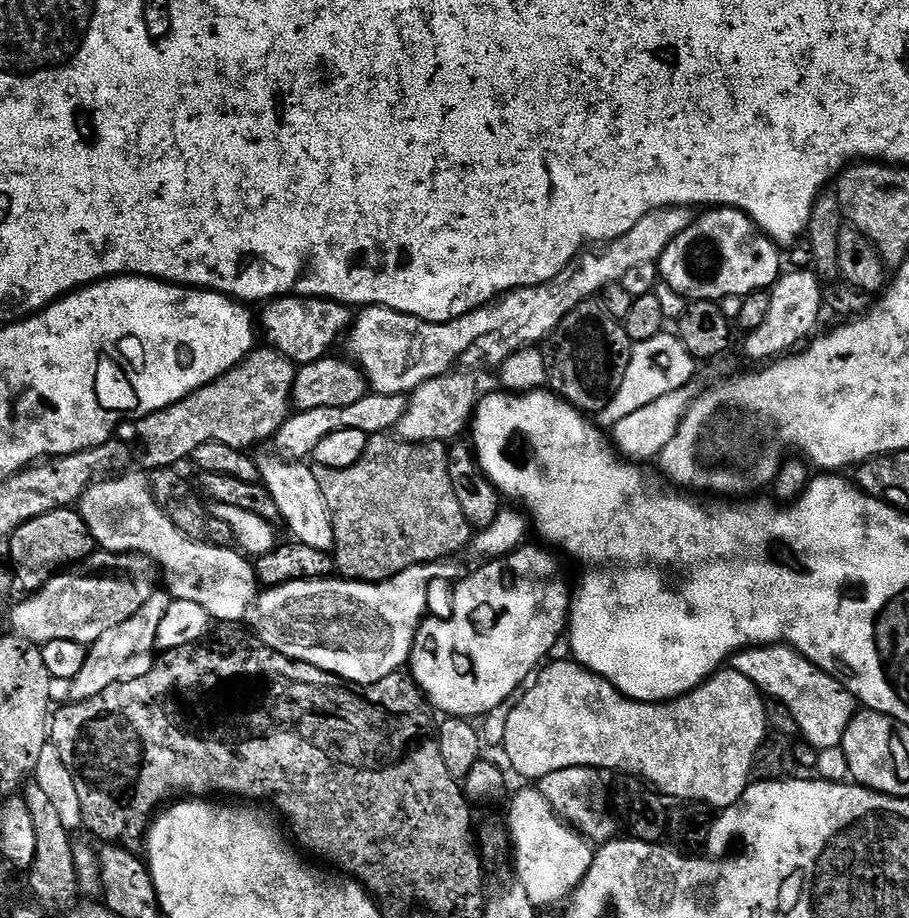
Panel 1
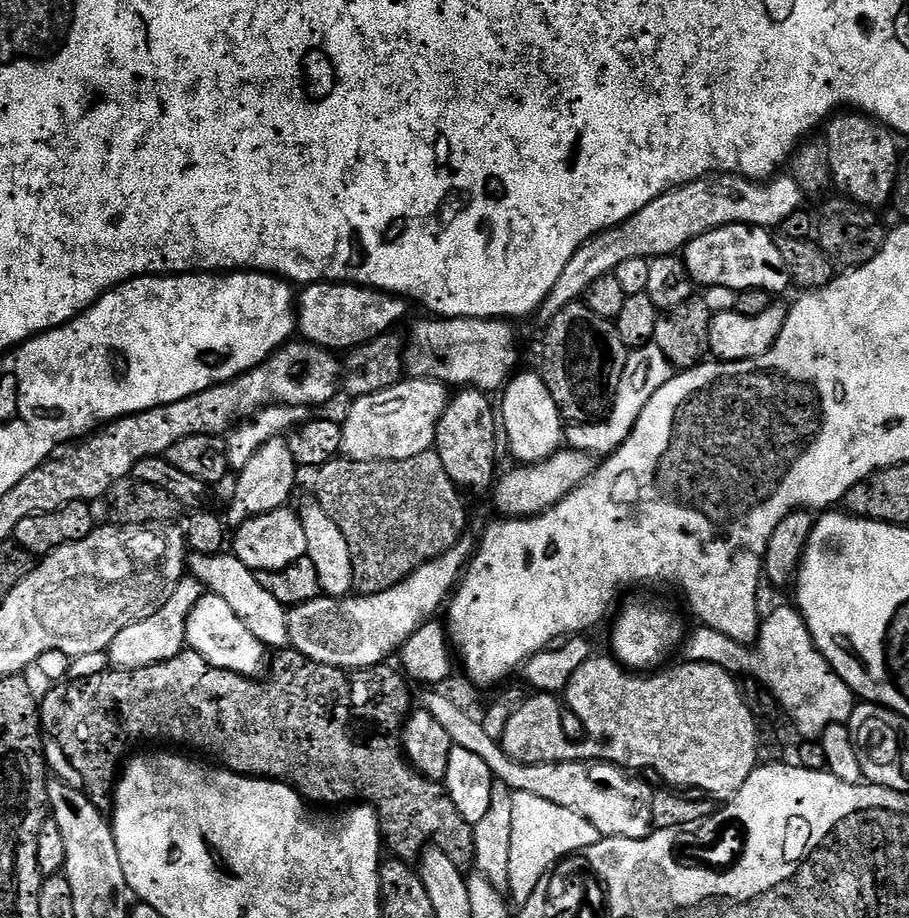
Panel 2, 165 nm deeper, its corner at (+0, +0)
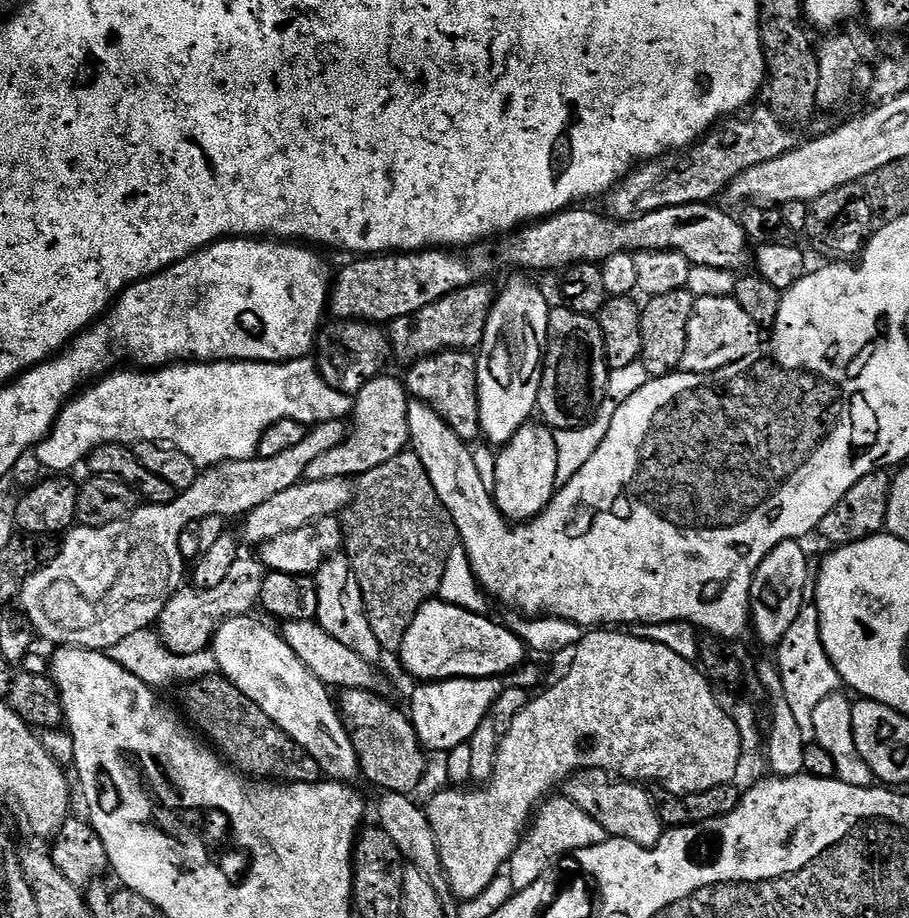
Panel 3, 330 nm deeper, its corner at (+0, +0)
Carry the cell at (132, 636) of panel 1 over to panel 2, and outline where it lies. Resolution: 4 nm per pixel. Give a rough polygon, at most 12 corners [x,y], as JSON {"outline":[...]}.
{"outline":[[185,574],[158,614],[106,649],[117,669],[145,668],[186,648],[190,610],[206,595]]}

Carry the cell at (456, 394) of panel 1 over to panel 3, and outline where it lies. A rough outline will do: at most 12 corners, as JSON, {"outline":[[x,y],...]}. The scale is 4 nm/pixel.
{"outline":[[407,387],[355,393],[350,431],[304,480],[358,478],[409,447]]}

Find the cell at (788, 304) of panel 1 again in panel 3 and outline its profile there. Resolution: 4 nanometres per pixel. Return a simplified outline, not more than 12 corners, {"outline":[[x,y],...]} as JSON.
{"outline":[[733,297],[702,298],[683,371],[711,374],[757,351],[762,330]]}

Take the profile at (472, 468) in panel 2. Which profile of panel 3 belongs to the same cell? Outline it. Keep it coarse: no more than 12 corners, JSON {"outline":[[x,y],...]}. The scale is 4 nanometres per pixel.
{"outline":[[445,350],[415,361],[409,397],[469,442],[482,435],[478,365]]}

